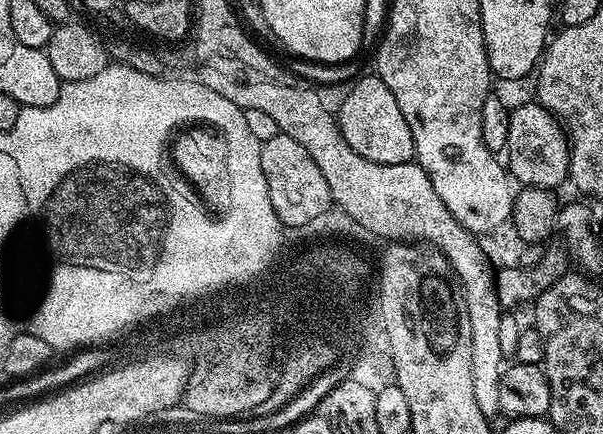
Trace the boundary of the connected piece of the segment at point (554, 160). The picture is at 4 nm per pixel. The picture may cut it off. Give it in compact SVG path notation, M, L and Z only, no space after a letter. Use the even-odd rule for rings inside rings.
M528 99L524 105L519 105L516 109L510 110L505 168L520 186L532 185L552 191L558 190L558 185L562 181L568 180L567 167L570 158L571 146L563 126L559 124L558 117L555 117L534 99Z

